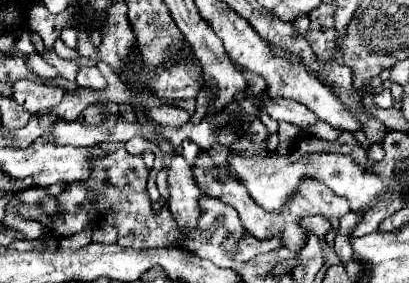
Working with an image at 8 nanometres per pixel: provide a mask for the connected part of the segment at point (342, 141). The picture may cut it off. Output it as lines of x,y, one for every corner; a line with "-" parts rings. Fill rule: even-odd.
342,131
336,141
324,141
324,151
326,153
332,151
332,153
342,153
342,155
344,153
346,155
352,155
352,159
360,159
360,167
368,167
370,165
368,157
366,157
366,149
360,147
356,143
354,135
348,133
348,131

